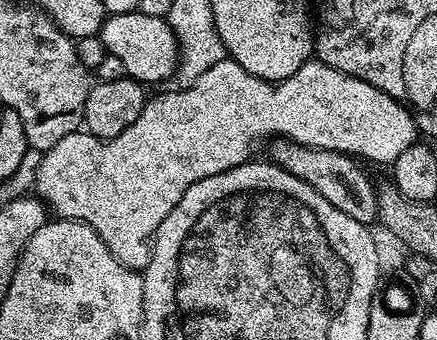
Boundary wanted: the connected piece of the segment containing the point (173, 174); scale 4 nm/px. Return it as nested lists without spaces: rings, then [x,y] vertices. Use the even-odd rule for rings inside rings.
[[[225,58],[214,66],[210,66],[210,70],[206,70],[206,74],[202,74],[197,80],[184,86],[181,92],[164,92],[161,96],[154,97],[153,100],[152,97],[145,99],[142,114],[138,114],[135,122],[126,126],[126,130],[122,130],[122,134],[118,134],[114,138],[103,140],[97,136],[91,136],[87,130],[77,130],[66,134],[66,138],[60,139],[55,146],[50,146],[48,152],[41,155],[34,192],[39,199],[44,201],[53,217],[89,224],[98,234],[98,238],[102,238],[102,242],[106,242],[106,246],[110,246],[110,254],[114,254],[114,258],[118,258],[118,262],[122,262],[127,268],[143,270],[152,257],[152,242],[156,239],[158,226],[162,226],[162,222],[166,222],[166,214],[170,214],[170,210],[174,210],[174,206],[178,206],[178,202],[182,202],[182,194],[186,194],[186,190],[190,190],[190,186],[194,186],[194,182],[202,182],[202,178],[210,178],[214,174],[222,174],[239,164],[249,163],[251,156],[248,155],[260,143],[261,147],[273,138],[293,140],[302,146],[310,146],[311,148],[338,150],[349,153],[364,162],[369,160],[372,164],[391,166],[398,158],[398,154],[402,154],[402,150],[406,150],[406,146],[415,144],[418,140],[417,117],[413,113],[408,113],[403,108],[404,106],[401,101],[394,99],[390,94],[378,90],[378,86],[370,86],[370,82],[362,82],[362,78],[342,74],[342,70],[334,70],[315,58],[307,60],[293,76],[279,82],[254,78],[254,74],[242,70],[242,66],[238,66],[238,62],[234,62],[231,58]]]

